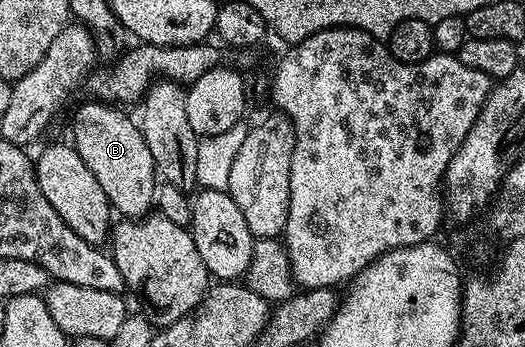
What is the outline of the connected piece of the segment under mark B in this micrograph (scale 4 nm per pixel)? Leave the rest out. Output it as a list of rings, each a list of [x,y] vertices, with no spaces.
[[[98,99],[90,100],[76,111],[71,121],[70,144],[75,146],[77,155],[85,159],[85,167],[93,171],[97,183],[101,183],[101,191],[105,191],[112,210],[120,218],[145,217],[155,205],[157,167],[153,155],[149,155],[143,132],[132,118],[130,121],[119,110],[122,108]]]

